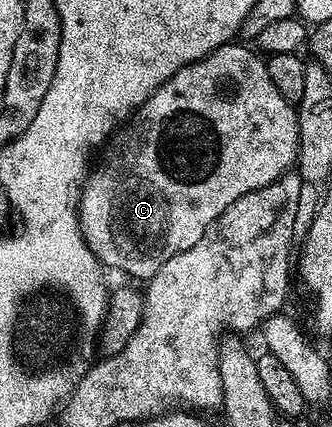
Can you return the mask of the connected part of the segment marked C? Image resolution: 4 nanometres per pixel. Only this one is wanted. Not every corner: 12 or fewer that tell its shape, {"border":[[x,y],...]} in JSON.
{"border":[[238,43],[178,69],[78,192],[141,281],[297,166],[297,108]]}

